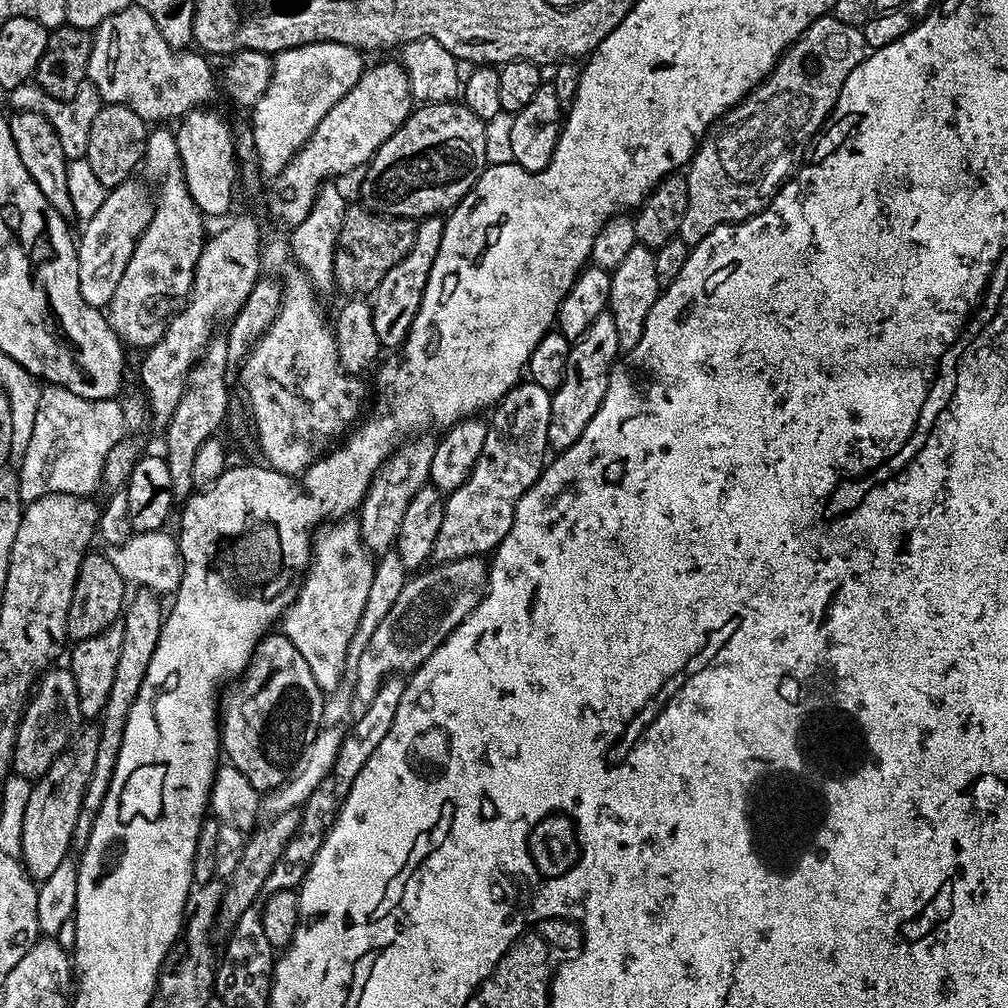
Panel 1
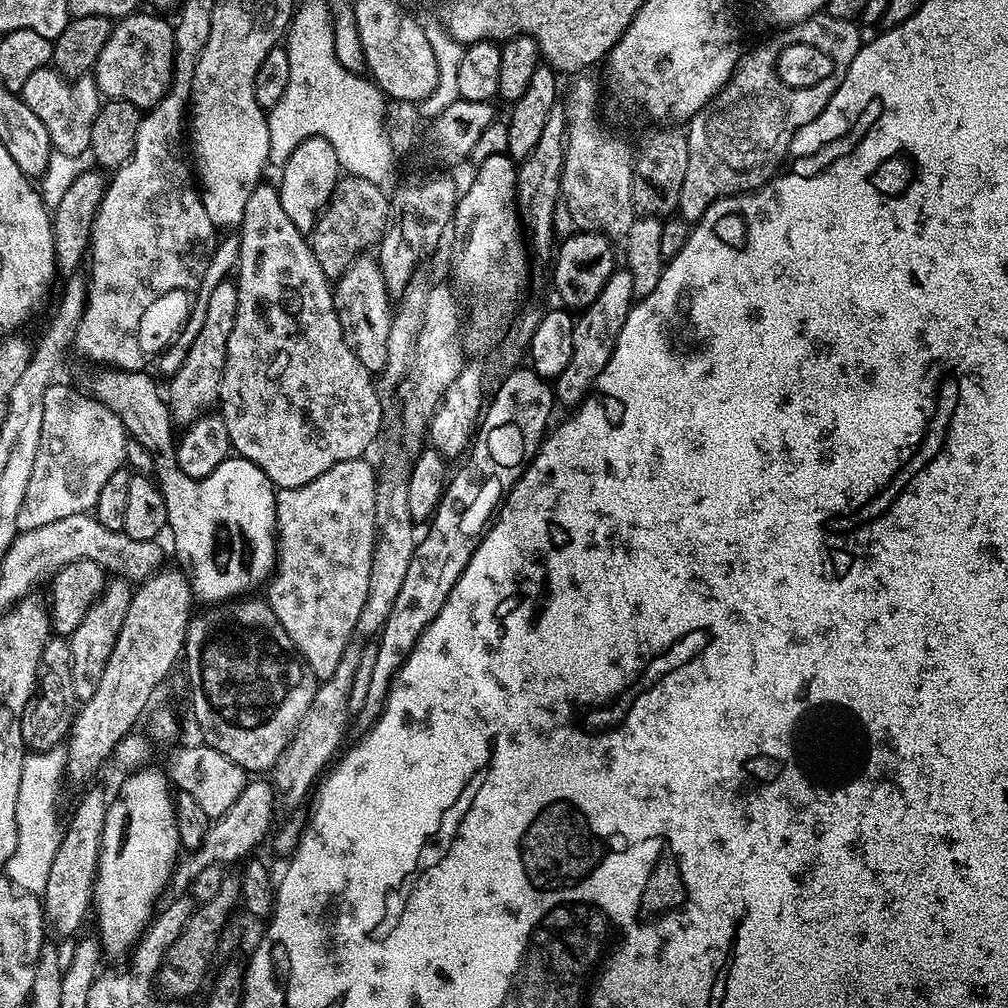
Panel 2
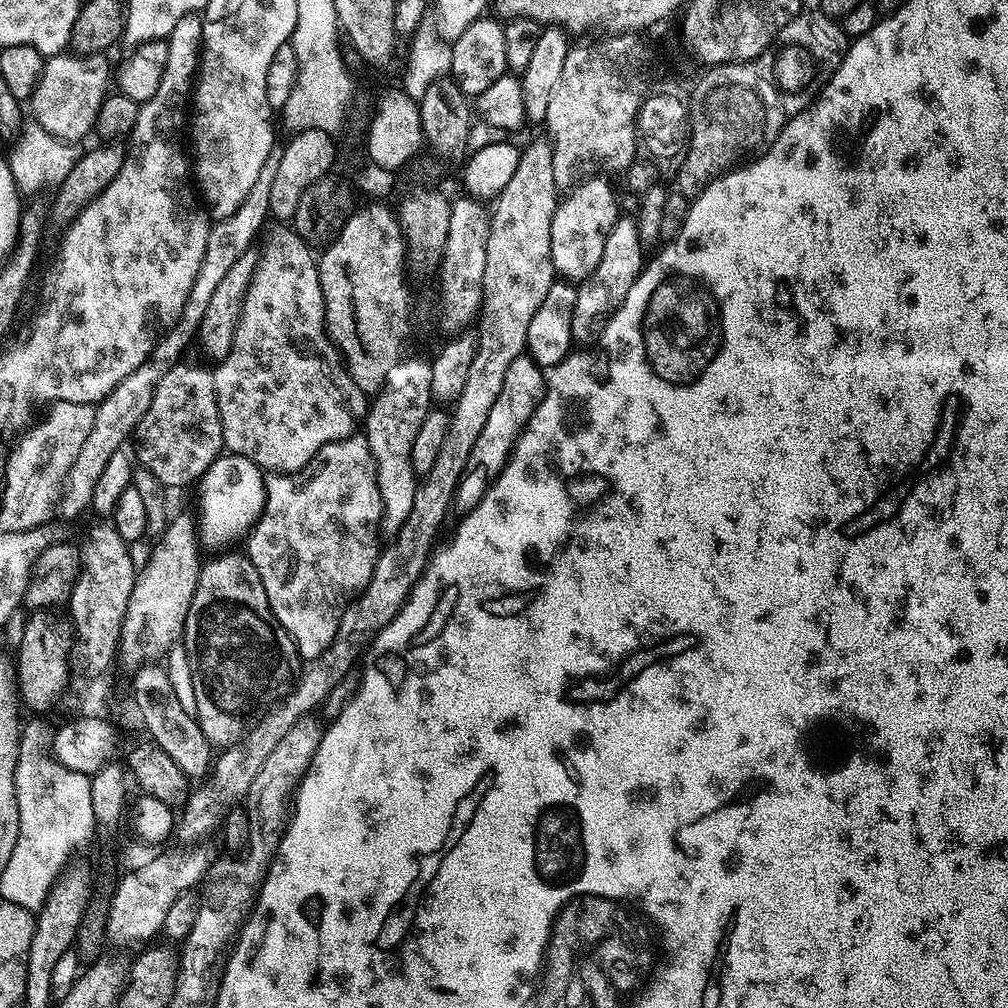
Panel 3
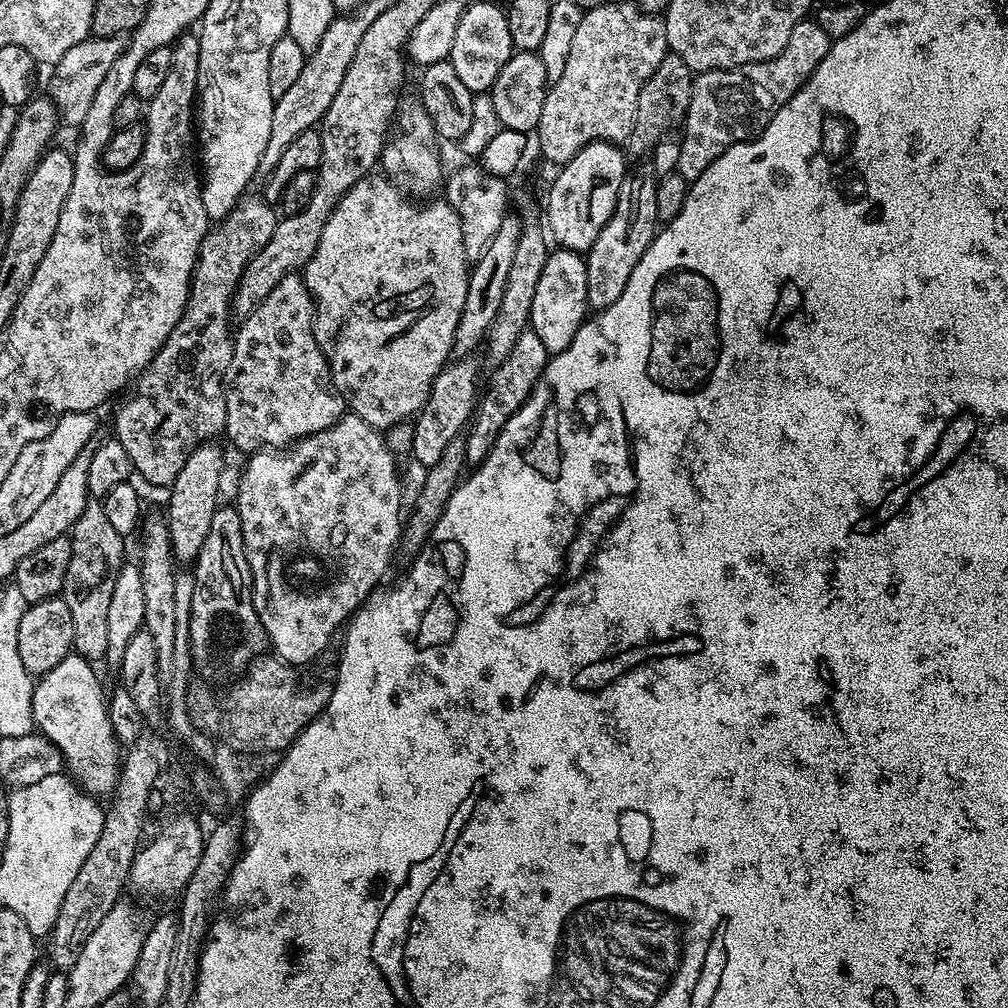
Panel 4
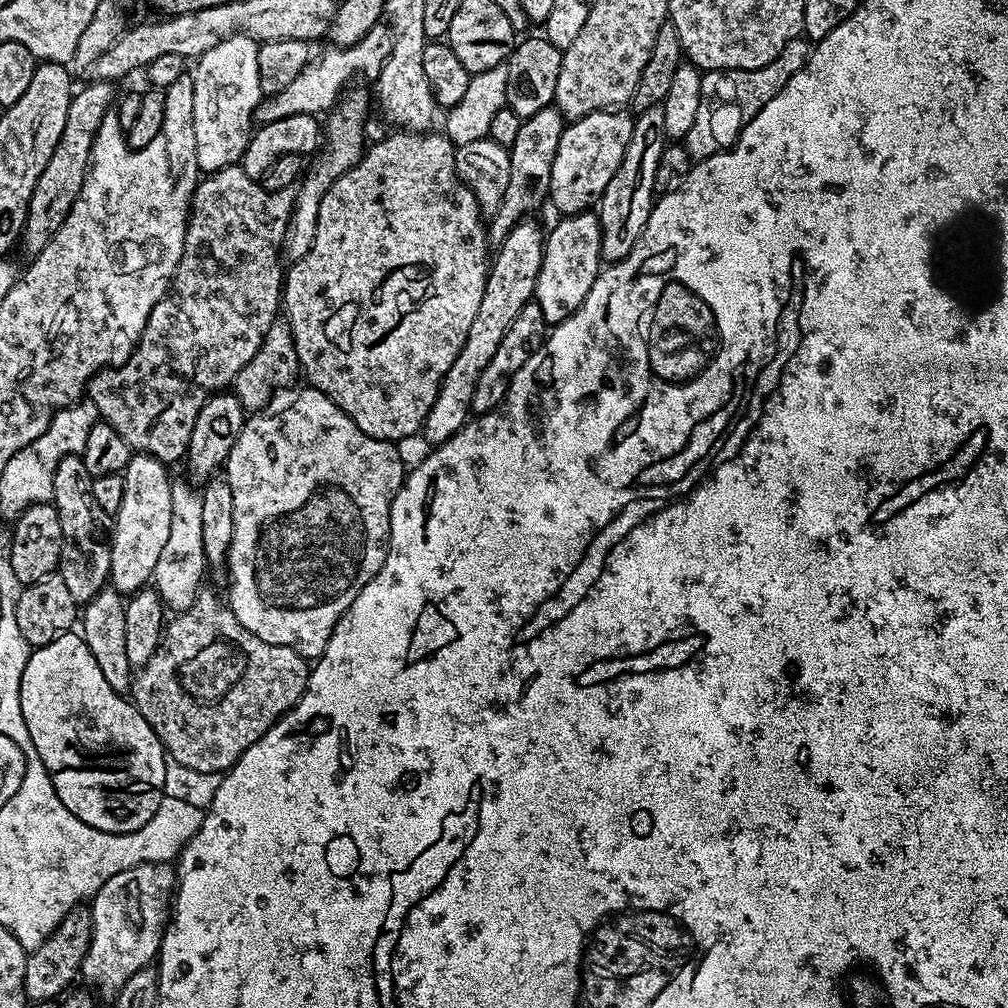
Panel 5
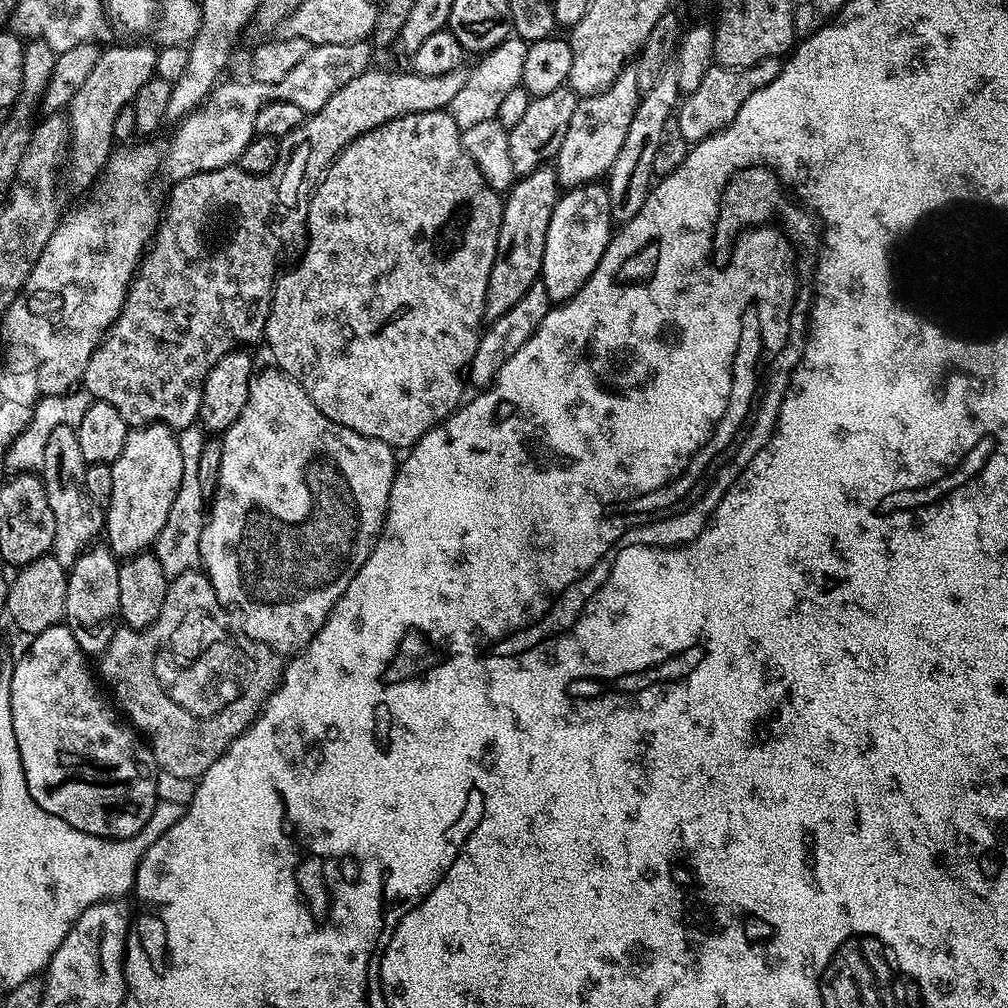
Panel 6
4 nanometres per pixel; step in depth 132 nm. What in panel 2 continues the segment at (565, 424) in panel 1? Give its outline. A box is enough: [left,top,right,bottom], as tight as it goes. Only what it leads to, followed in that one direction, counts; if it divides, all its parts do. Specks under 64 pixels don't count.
[554,266,633,410]

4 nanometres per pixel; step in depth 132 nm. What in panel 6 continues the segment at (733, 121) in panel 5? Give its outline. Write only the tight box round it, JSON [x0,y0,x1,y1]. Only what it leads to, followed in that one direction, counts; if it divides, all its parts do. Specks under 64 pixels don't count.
[674,57,782,145]

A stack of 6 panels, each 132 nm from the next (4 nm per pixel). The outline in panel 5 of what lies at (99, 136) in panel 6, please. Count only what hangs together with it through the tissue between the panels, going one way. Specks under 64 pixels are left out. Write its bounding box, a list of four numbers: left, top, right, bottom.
[20,79,114,258]

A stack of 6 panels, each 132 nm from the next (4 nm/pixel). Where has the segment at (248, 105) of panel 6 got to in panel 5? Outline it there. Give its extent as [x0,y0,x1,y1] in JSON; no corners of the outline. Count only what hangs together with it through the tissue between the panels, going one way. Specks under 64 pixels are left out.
[255,22,392,125]

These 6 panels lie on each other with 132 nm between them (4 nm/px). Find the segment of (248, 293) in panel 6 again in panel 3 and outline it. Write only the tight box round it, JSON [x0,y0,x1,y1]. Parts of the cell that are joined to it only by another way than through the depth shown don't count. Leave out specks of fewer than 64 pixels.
[138,362,225,489]

